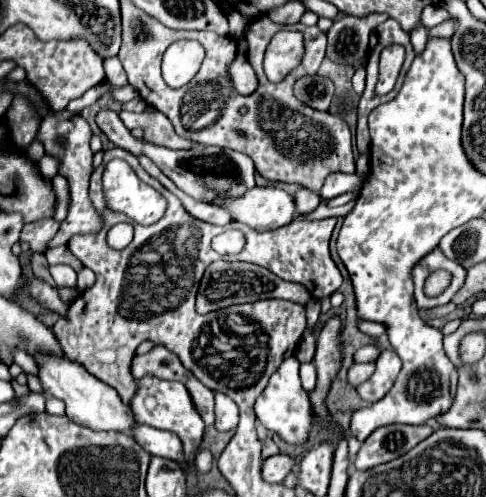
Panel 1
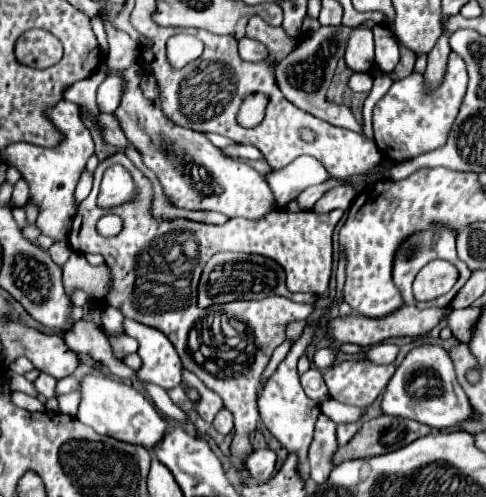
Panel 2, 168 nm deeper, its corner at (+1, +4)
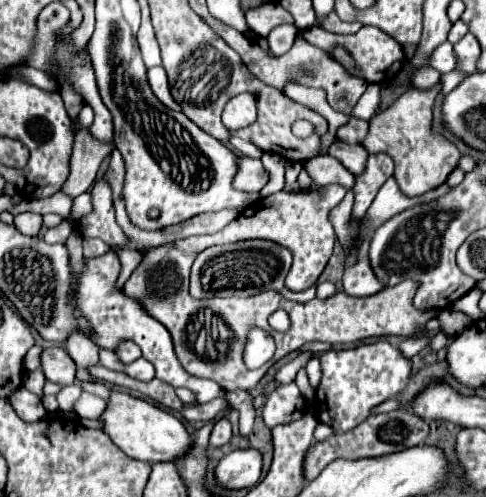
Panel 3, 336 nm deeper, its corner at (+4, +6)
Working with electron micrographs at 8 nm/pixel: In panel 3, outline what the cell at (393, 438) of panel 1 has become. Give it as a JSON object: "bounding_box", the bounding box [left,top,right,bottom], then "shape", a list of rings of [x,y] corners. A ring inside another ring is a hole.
{"bounding_box":[304,409,430,479],"shape":[[[396,409],[390,413],[382,413],[382,415],[372,415],[366,421],[362,421],[358,427],[354,427],[352,431],[336,433],[322,443],[314,443],[312,449],[308,451],[308,457],[304,459],[304,469],[308,473],[308,479],[314,479],[336,457],[360,459],[360,457],[380,457],[380,455],[396,453],[400,449],[408,449],[408,447],[424,443],[428,437],[428,431],[430,431],[428,423],[422,421],[420,417],[412,415],[406,409]]]}

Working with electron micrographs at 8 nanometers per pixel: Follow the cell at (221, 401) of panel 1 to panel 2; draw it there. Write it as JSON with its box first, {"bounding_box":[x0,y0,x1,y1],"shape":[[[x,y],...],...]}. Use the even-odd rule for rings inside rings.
{"bounding_box":[213,409,233,435],"shape":[[[221,409],[213,421],[215,429],[221,433],[221,435],[229,435],[233,431],[233,417],[231,417],[231,411],[229,409]]]}

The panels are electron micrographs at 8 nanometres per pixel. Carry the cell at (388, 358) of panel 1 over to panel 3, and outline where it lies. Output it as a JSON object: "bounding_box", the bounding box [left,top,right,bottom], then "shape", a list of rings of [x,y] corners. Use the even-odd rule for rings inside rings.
{"bounding_box":[316,341,410,431],"shape":[[[386,341],[346,351],[332,349],[322,353],[322,383],[320,389],[316,389],[318,421],[334,425],[336,431],[354,429],[368,417],[372,407],[380,405],[382,401],[394,397],[398,391],[404,389],[410,369],[410,361]]]}

